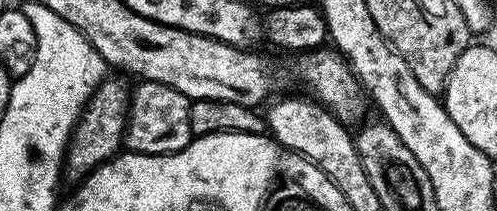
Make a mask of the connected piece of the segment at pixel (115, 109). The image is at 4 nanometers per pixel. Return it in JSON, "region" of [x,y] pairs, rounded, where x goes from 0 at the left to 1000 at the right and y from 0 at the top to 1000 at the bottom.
{"region":[[[223,374],[203,384],[201,408],[185,436],[185,464],[145,611],[145,649],[129,735],[127,796],[133,806],[135,853],[139,839],[145,867],[167,858],[185,806],[213,763],[223,763],[243,720],[260,474],[260,408]]]}

